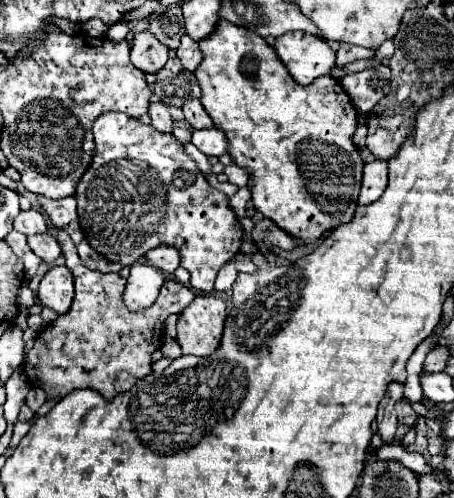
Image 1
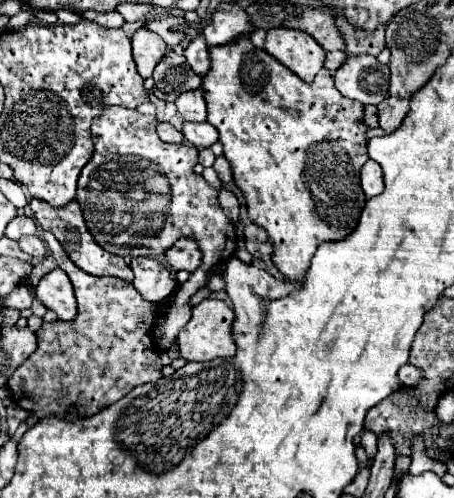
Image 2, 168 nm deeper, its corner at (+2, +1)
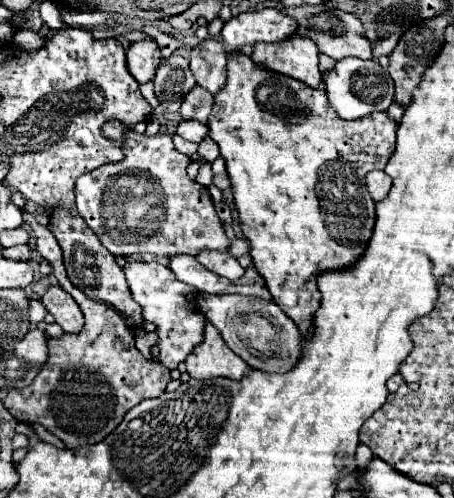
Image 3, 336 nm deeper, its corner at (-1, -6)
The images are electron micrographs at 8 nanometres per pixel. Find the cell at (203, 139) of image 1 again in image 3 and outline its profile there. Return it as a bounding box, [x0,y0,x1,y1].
[177,122,207,142]

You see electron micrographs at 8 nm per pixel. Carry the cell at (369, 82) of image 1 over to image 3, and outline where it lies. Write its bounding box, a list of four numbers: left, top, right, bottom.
[323,58,393,120]

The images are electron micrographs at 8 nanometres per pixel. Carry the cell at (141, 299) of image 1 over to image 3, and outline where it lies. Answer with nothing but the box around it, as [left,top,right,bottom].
[123,262,205,370]

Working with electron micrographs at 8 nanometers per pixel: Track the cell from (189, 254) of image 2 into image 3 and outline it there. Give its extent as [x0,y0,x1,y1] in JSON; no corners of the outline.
[197,250,243,280]

